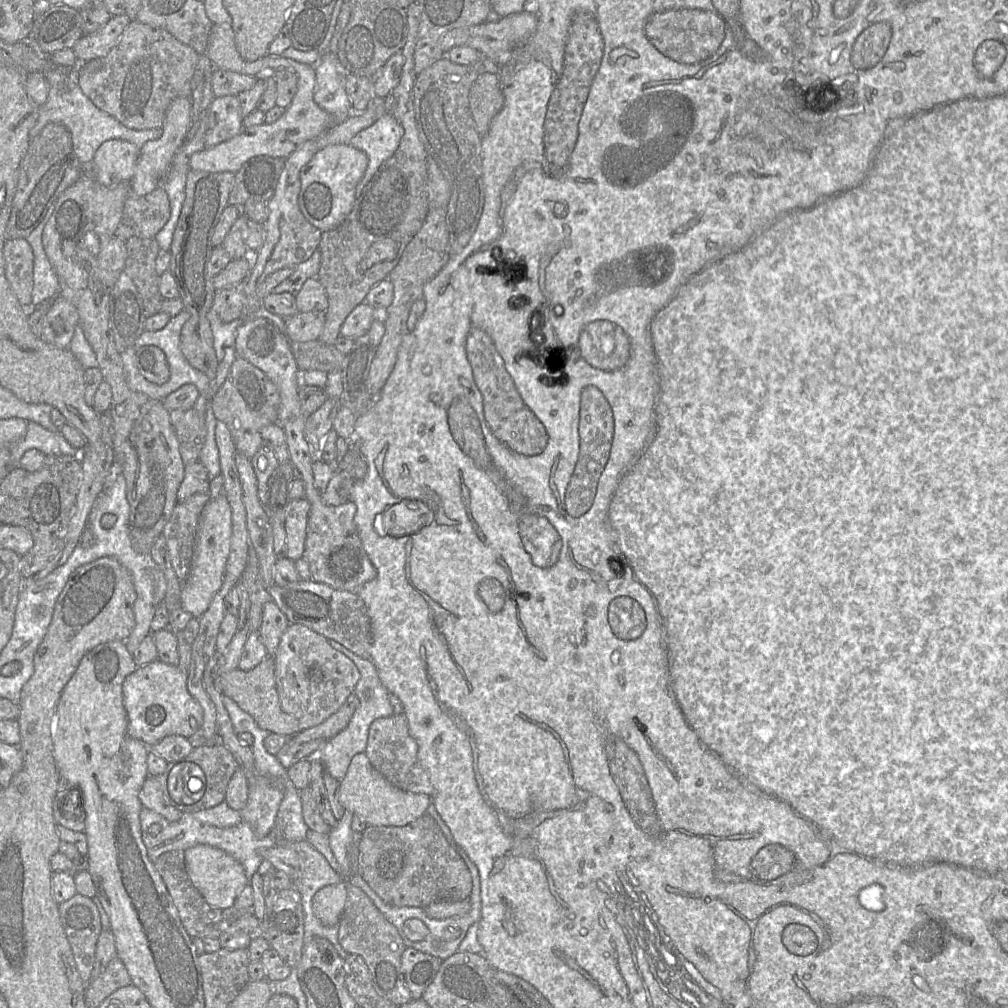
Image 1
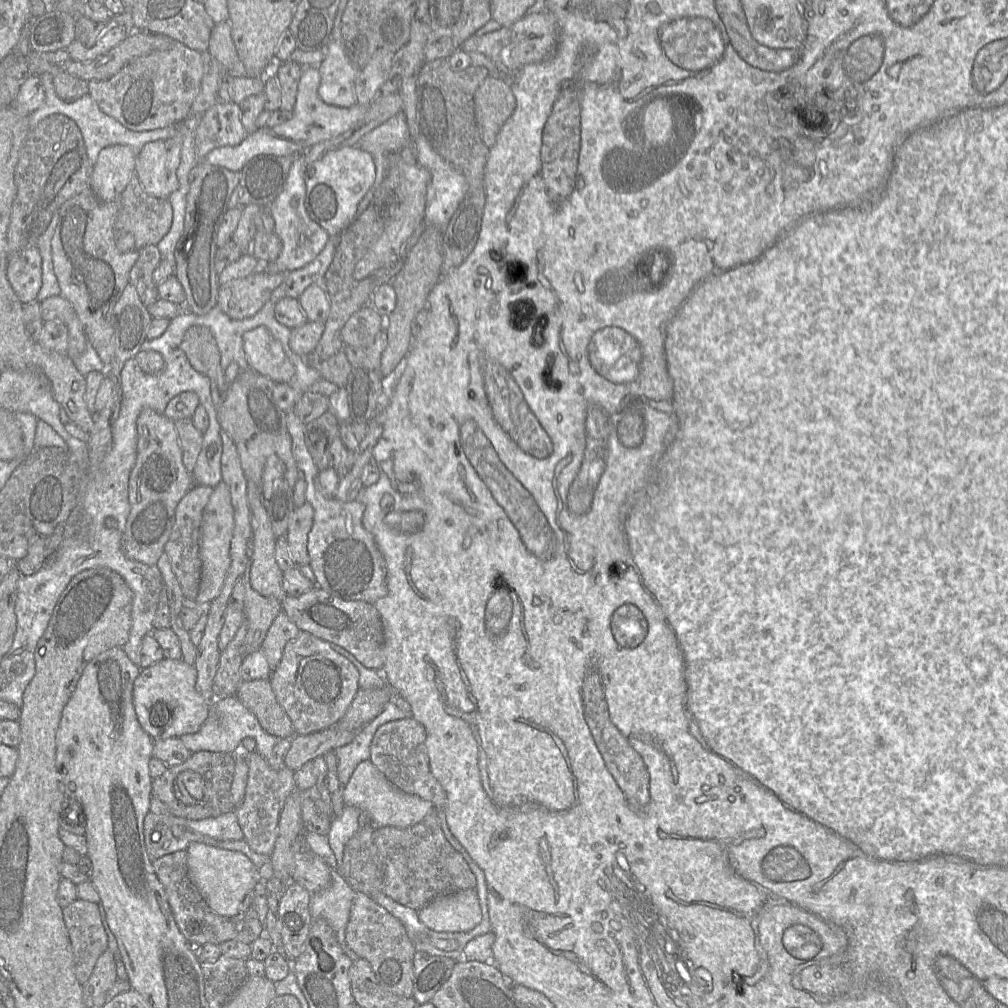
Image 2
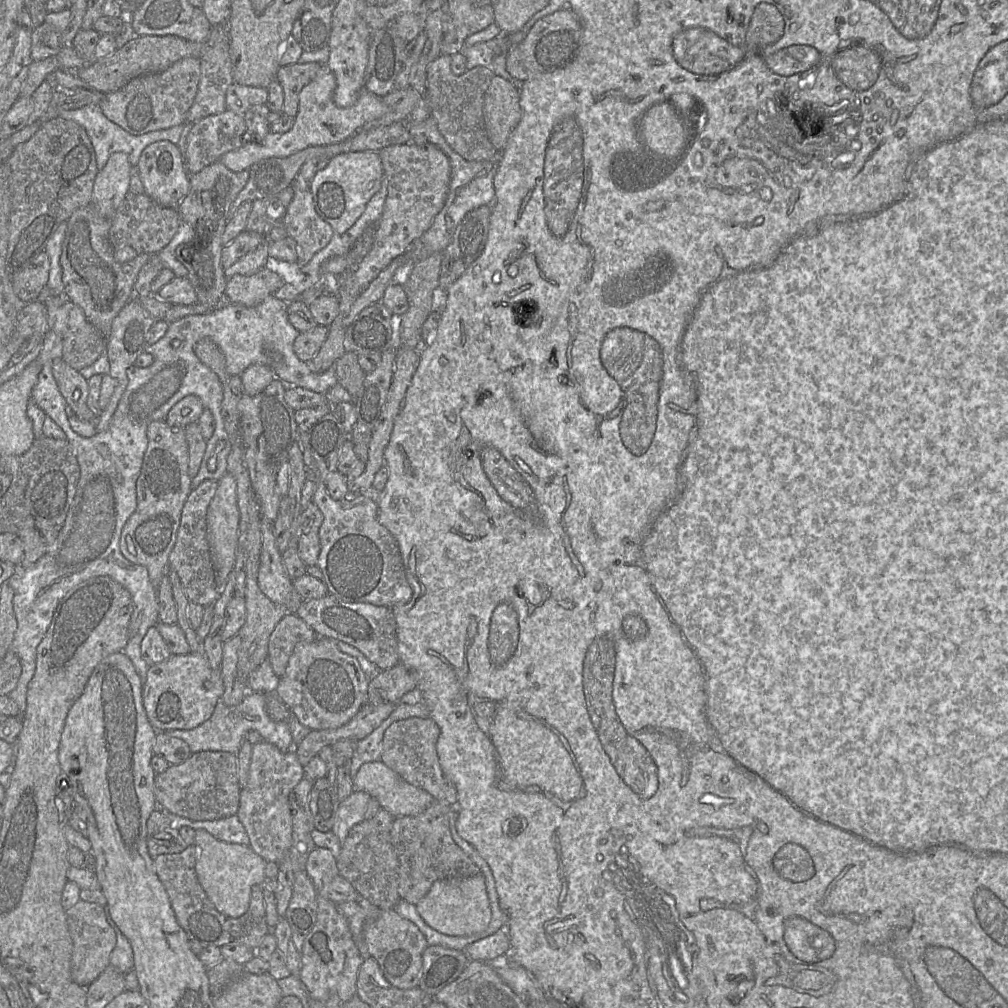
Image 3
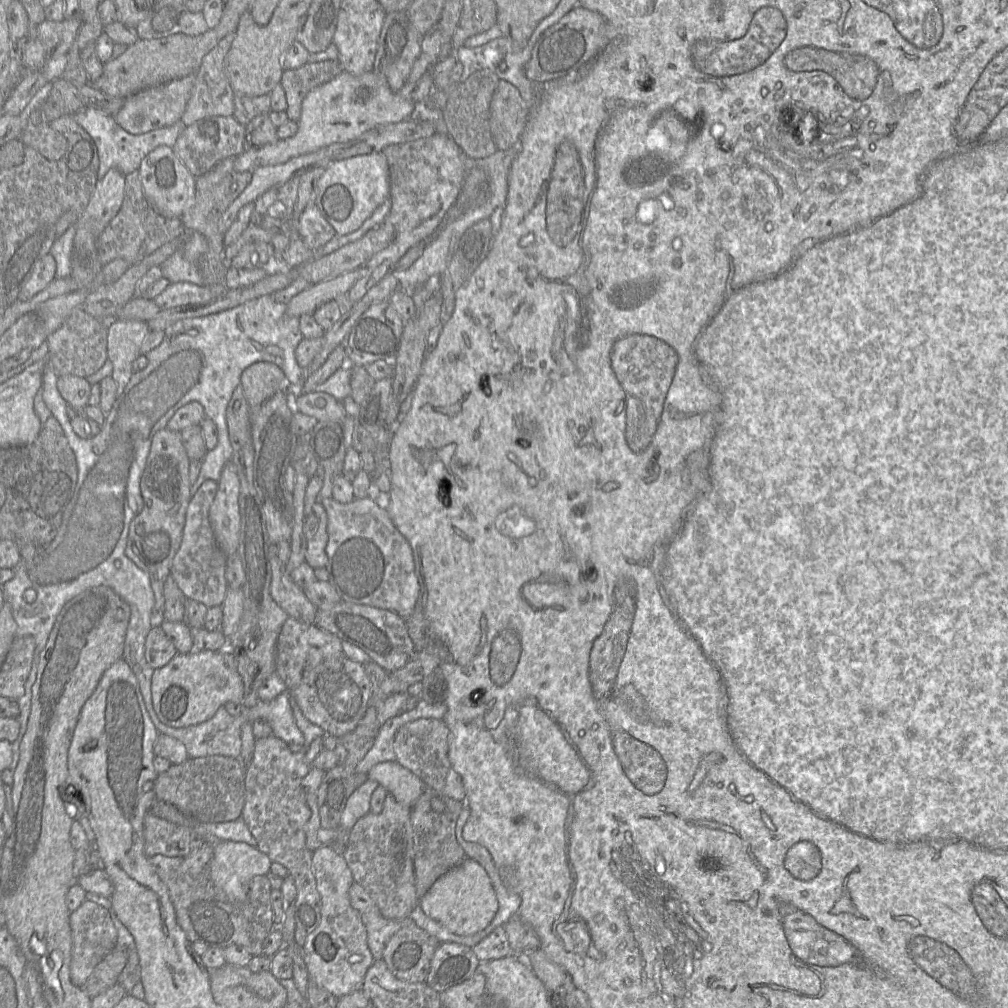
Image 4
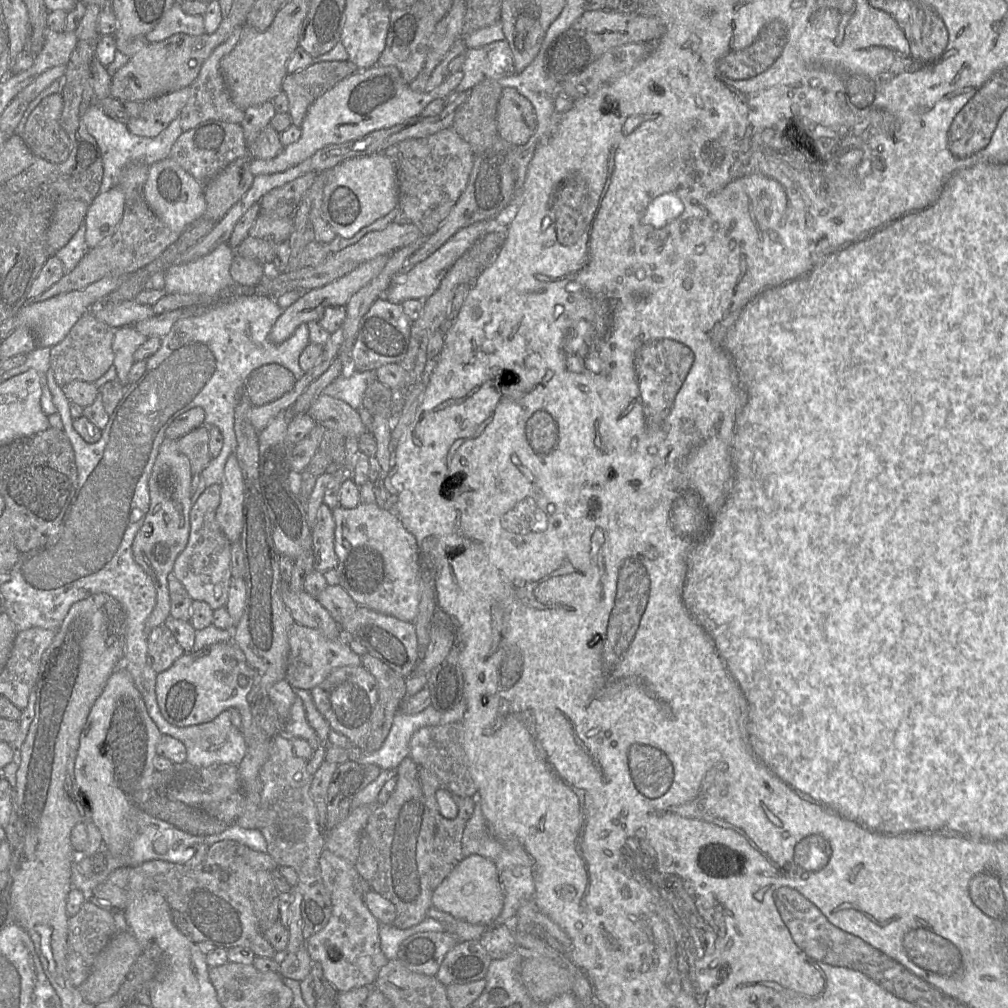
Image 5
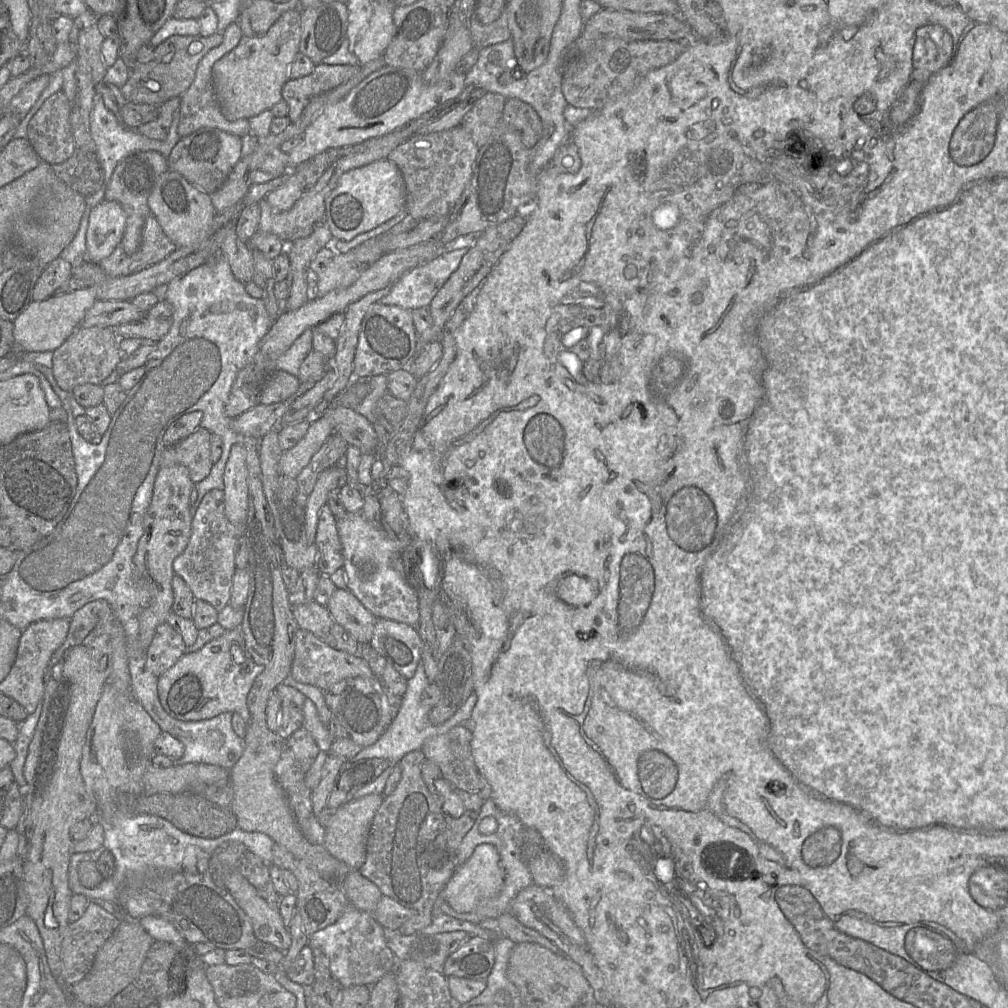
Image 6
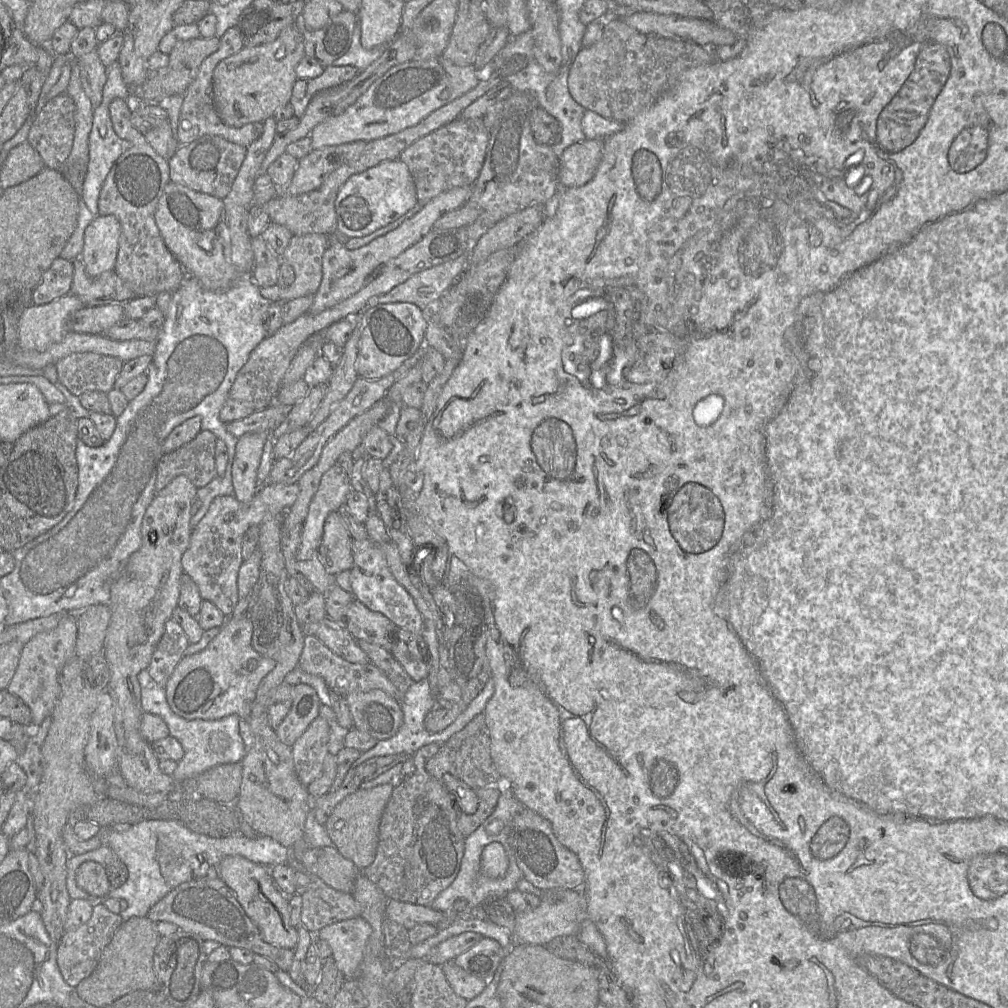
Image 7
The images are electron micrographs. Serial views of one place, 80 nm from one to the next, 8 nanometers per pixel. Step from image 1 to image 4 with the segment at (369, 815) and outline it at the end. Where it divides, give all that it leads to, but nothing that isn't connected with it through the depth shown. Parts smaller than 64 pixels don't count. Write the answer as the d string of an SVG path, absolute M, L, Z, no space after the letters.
M396 761L378 763L367 775L368 780L378 782L379 786L383 786L398 802L411 807L426 788L419 777Z

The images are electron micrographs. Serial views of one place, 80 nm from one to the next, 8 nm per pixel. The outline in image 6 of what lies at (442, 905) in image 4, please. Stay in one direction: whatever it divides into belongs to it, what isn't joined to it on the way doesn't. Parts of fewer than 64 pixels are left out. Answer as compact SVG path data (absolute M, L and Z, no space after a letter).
M481 844L474 850L471 857L455 870L442 889L440 897L456 912L470 913L481 902L495 897L500 892L504 874L497 849L490 844Z

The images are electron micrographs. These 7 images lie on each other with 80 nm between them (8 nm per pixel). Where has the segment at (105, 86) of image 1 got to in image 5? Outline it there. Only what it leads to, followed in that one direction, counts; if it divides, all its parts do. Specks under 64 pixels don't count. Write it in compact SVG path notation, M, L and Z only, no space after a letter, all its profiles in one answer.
M190 86L142 101L141 111L126 126L134 135L156 137L176 119L190 96Z

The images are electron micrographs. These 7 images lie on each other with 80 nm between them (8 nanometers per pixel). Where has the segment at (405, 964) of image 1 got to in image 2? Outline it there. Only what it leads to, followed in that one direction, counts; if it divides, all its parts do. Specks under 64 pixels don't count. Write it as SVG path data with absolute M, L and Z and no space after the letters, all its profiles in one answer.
M417 951L413 959L413 998L418 1004L430 1002L449 979L457 960Z

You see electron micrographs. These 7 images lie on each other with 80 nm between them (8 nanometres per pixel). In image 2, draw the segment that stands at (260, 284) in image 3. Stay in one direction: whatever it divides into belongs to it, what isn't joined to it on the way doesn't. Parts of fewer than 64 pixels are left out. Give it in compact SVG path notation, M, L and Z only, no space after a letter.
M257 270L251 275L220 285L217 307L235 320L256 314L285 279L284 273Z

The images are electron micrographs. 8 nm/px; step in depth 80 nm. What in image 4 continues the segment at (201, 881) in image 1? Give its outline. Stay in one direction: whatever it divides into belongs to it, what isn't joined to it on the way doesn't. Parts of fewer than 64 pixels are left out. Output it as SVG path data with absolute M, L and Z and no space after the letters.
M217 841L213 844L213 856L209 864L210 878L217 890L220 900L231 904L243 903L255 876L267 876L272 861L269 857L243 842Z

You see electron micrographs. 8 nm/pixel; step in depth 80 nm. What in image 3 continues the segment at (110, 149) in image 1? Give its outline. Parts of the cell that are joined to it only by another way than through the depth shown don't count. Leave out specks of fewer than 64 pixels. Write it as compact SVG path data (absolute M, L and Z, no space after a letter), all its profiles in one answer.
M115 152L110 155L105 167L98 171L91 206L99 215L113 219L129 189L131 169L127 154Z

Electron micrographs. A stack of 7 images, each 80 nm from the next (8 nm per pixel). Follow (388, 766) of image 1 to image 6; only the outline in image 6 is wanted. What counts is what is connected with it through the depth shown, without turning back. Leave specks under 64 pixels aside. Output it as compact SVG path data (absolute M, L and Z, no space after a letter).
M459 725L444 734L427 739L420 750L425 760L435 763L440 768L443 777L454 787L466 792L480 793L486 799L490 797L490 787L475 764L471 751L471 740L472 731Z

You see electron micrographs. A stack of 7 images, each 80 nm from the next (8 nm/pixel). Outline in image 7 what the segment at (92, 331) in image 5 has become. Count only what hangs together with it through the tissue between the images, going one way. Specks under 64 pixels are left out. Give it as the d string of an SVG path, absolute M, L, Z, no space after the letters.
M93 352L73 353L55 363L59 381L75 396L85 392L108 393L114 388L124 362Z

